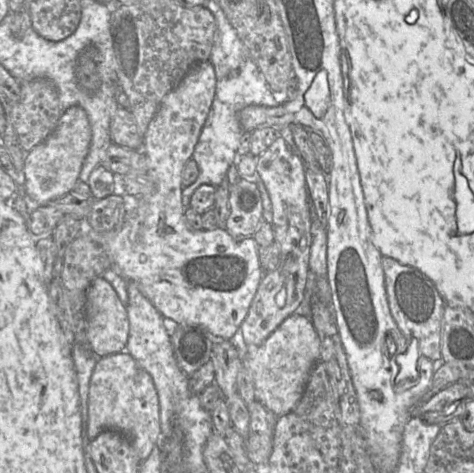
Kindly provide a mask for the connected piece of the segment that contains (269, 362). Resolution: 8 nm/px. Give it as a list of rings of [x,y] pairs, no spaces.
[[[294,313],[261,345],[247,345],[241,361],[252,376],[256,400],[278,417],[292,412],[301,399],[319,354],[320,340],[311,319]]]

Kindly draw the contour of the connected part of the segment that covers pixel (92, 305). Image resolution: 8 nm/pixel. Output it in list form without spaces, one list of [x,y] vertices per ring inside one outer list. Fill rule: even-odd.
[[[97,277],[88,289],[86,317],[87,344],[95,356],[104,357],[125,350],[129,336],[127,310],[112,286],[102,277]]]

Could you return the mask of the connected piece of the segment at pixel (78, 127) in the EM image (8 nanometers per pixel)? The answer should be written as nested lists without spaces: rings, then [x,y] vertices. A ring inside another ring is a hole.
[[[71,106],[62,112],[55,129],[24,157],[24,189],[32,206],[62,197],[74,188],[91,142],[91,127],[85,110]]]

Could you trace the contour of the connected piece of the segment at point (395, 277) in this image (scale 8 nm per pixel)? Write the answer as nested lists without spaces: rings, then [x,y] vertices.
[[[382,256],[382,267],[390,313],[399,330],[409,340],[417,340],[419,352],[433,362],[441,360],[441,321],[445,301],[433,282],[419,270]]]

